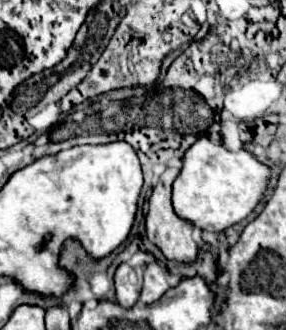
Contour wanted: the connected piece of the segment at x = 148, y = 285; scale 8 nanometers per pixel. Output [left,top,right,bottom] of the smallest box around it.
[141,261,169,303]

